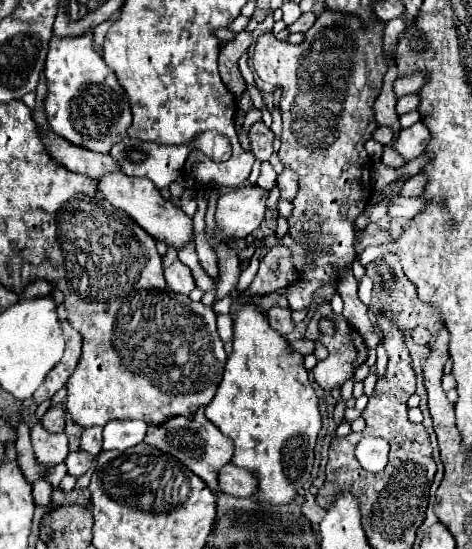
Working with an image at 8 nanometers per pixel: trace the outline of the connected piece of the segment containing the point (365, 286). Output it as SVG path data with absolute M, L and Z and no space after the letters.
M362 276L362 278L358 280L358 296L360 296L360 300L362 300L364 304L370 304L372 286L374 286L374 282L372 282L368 276Z

